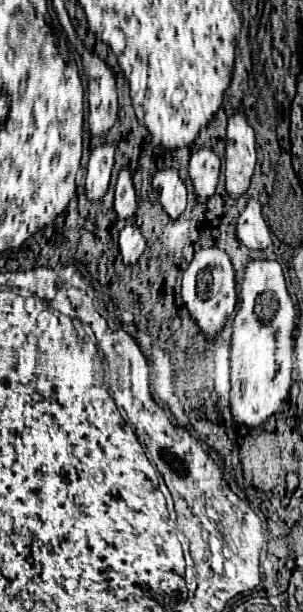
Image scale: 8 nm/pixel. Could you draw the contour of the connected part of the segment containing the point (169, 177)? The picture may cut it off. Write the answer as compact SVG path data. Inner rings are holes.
M175 168L159 170L153 178L153 190L157 194L159 204L169 214L171 220L177 220L187 204L187 188L181 182Z

